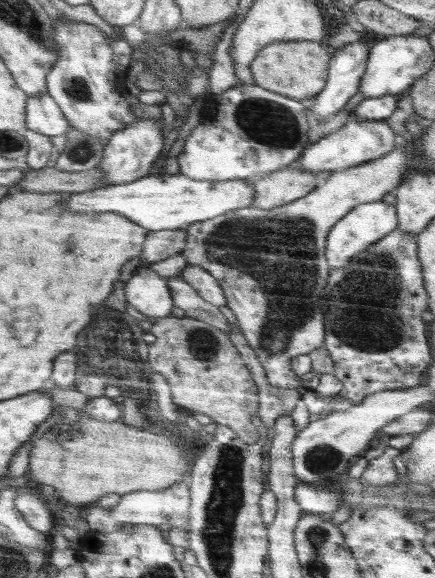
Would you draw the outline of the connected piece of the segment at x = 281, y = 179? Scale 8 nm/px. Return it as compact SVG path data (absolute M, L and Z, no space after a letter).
M289 166L252 182L255 189L252 206L267 210L303 198L313 192L320 181L313 173Z

